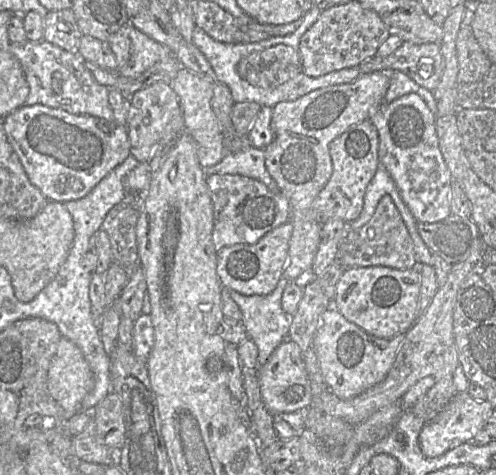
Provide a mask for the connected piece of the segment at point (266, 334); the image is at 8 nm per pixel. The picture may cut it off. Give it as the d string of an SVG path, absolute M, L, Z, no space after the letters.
M281 277L276 288L267 295L242 295L234 290L228 290L231 299L239 306L242 322L250 338L258 349L258 366L263 365L274 349L288 338L291 316L286 314L281 306L282 294L289 280Z

